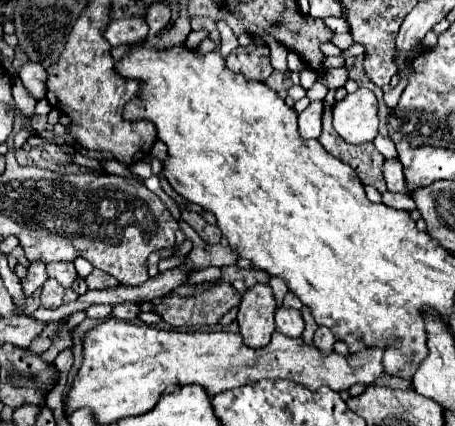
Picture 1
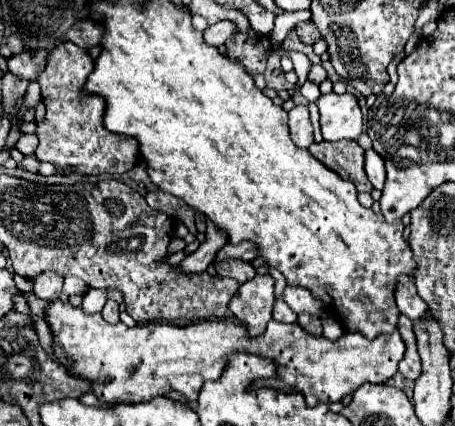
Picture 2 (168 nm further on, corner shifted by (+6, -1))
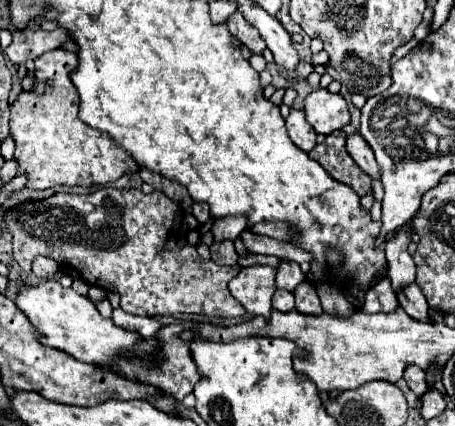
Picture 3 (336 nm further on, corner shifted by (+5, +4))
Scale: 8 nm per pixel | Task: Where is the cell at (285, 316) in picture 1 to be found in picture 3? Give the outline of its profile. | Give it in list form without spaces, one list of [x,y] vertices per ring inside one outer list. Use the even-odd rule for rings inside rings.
[[[277,290],[273,294],[273,308],[279,312],[289,312],[295,308],[295,298],[289,290]]]

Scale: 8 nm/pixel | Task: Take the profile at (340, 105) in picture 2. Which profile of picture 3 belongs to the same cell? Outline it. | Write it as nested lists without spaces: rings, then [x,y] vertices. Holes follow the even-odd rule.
[[[325,88],[313,90],[305,98],[303,112],[307,122],[313,126],[313,130],[325,136],[349,124],[349,118],[351,118],[347,110],[347,102],[339,94],[331,94]]]

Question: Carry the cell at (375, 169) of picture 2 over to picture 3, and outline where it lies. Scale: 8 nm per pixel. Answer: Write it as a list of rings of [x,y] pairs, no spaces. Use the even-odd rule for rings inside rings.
[[[359,132],[347,136],[347,142],[345,142],[345,148],[349,152],[349,156],[359,164],[359,168],[363,172],[367,172],[371,178],[379,178],[379,166],[375,162],[375,154],[373,150],[369,148],[369,144],[365,144],[365,140],[361,138]]]

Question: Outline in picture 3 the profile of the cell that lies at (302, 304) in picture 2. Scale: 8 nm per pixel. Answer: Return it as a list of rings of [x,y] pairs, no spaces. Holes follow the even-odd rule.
[[[289,260],[279,262],[279,268],[277,268],[277,286],[279,288],[293,290],[303,280],[305,280],[305,274],[301,272],[297,262],[289,262]]]

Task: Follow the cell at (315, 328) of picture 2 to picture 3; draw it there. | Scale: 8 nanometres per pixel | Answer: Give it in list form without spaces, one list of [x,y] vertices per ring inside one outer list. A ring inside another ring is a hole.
[[[301,282],[295,290],[293,290],[293,296],[295,296],[295,308],[303,314],[319,314],[323,312],[321,304],[319,304],[319,296],[317,296],[317,290],[313,284],[309,282]]]

